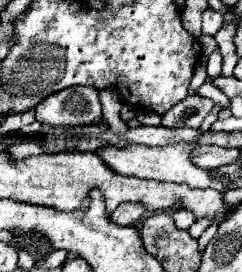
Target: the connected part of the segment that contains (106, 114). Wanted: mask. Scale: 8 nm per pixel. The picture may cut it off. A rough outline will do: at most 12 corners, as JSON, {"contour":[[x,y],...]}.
{"contour":[[99,90],[103,120],[121,134],[127,124],[119,118],[123,100],[117,90]]}

